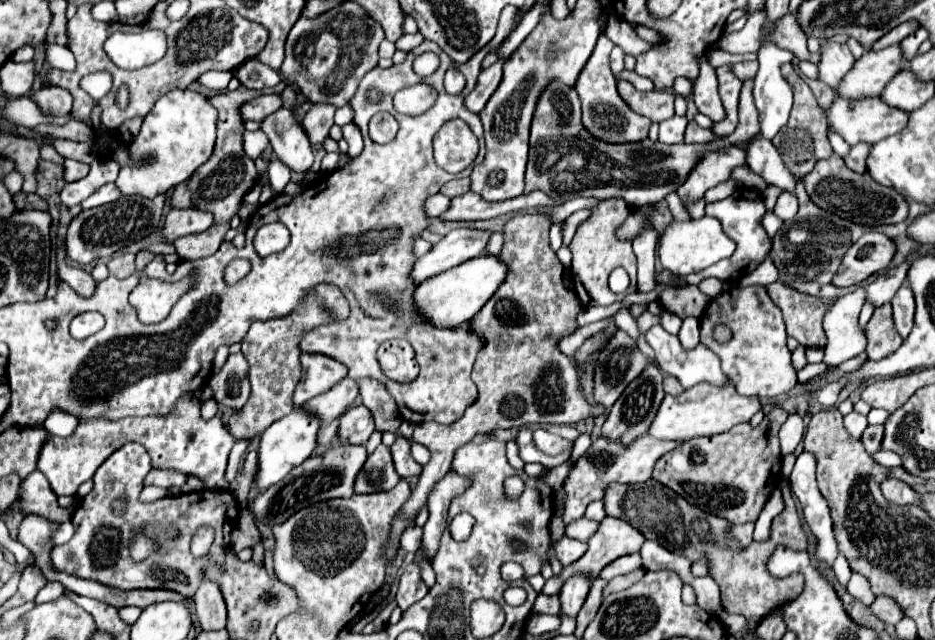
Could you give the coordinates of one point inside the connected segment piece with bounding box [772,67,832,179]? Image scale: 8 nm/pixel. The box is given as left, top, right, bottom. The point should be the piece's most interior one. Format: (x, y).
(802, 141)

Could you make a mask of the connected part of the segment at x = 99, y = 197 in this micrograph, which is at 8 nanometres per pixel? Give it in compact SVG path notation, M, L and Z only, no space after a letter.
M106 183L102 187L98 187L88 199L84 199L80 205L82 209L92 209L92 207L98 207L98 205L104 205L104 203L112 203L120 197L120 189L116 187L116 183Z

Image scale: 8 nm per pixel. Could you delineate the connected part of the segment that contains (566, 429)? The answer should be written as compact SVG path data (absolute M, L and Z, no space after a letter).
M548 425L546 431L554 433L554 435L560 435L560 437L564 437L564 439L568 439L568 441L574 441L574 439L580 435L580 433L578 433L574 427L570 427L570 425Z

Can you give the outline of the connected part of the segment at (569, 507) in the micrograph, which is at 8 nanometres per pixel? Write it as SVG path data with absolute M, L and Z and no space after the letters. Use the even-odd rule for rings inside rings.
M600 435L576 463L572 463L568 477L564 479L564 491L566 491L566 505L564 505L564 523L574 521L576 517L582 517L586 507L594 499L602 499L604 491L610 483L638 483L648 481L652 475L654 463L664 455L666 451L674 449L678 441L660 441L650 435L638 437L638 441L632 441L630 445L622 445L618 441L610 441L604 435ZM584 493L584 495L580 495Z

